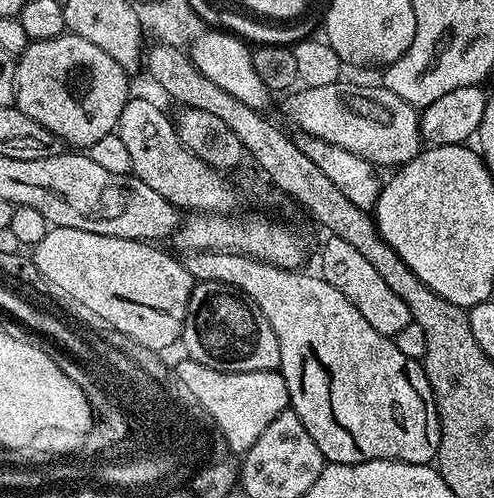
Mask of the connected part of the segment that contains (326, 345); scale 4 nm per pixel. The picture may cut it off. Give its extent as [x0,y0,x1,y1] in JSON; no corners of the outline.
[181,250,440,464]

